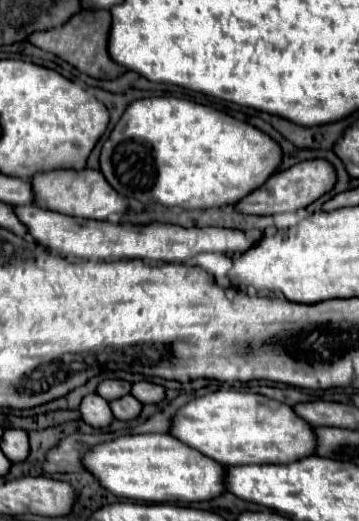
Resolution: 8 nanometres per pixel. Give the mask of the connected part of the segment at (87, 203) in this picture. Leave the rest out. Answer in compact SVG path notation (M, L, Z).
M85 168L81 172L75 170L53 170L53 172L43 172L35 174L33 180L33 192L35 192L35 202L43 204L49 210L69 214L69 216L81 216L81 218L93 218L93 220L107 220L113 214L125 214L129 210L129 204L125 198L121 198L109 182L103 178L101 172Z

